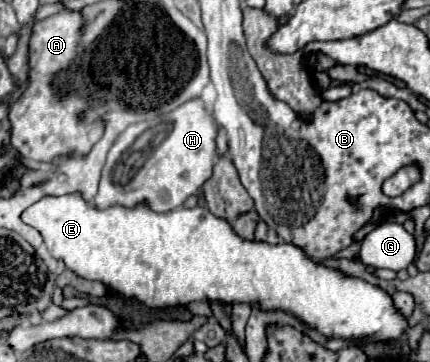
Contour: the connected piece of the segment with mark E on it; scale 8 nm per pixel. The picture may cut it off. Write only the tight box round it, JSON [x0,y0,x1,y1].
[21,192,409,346]

